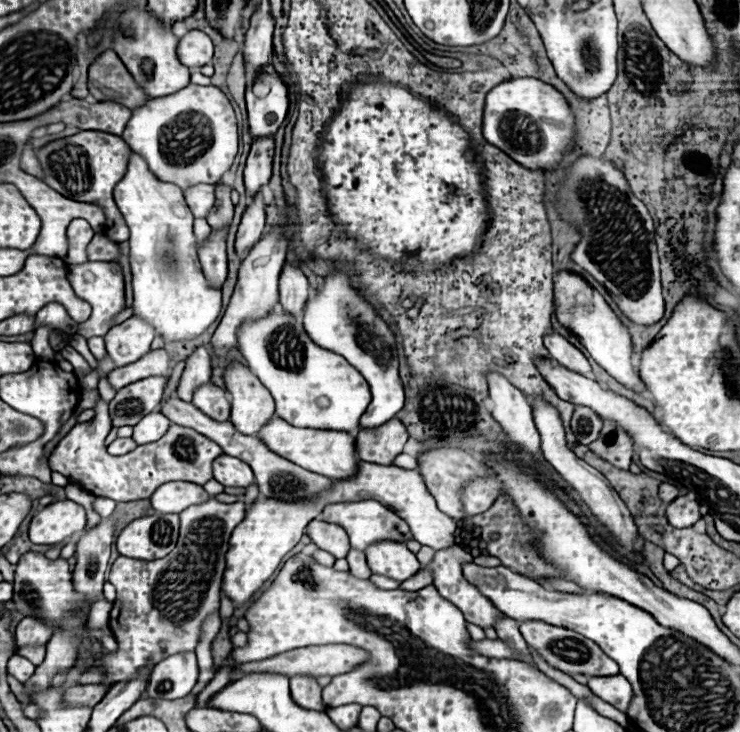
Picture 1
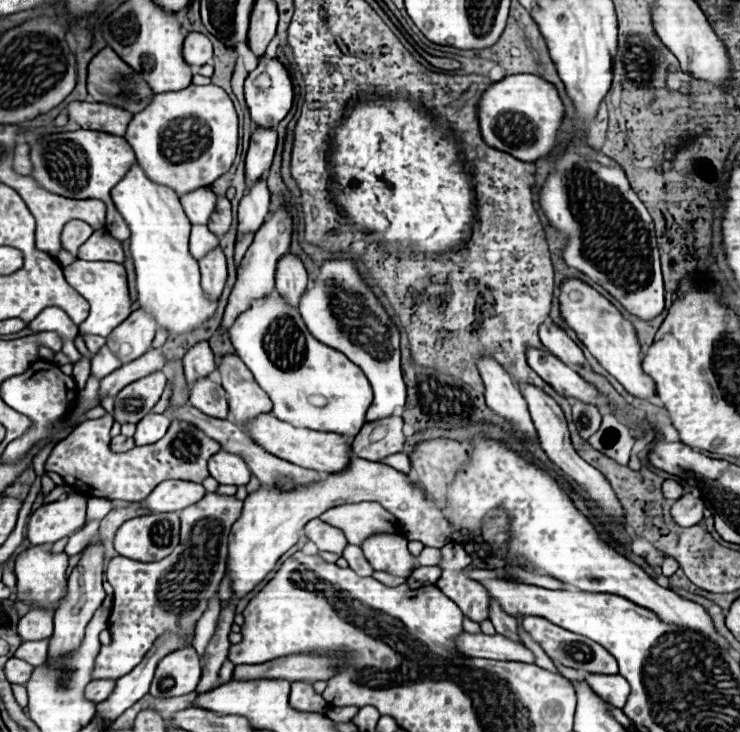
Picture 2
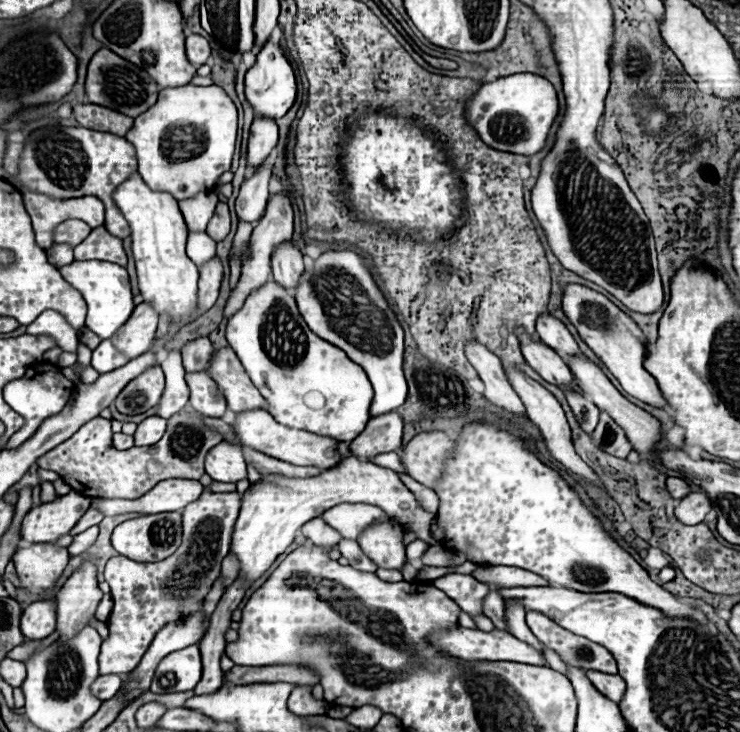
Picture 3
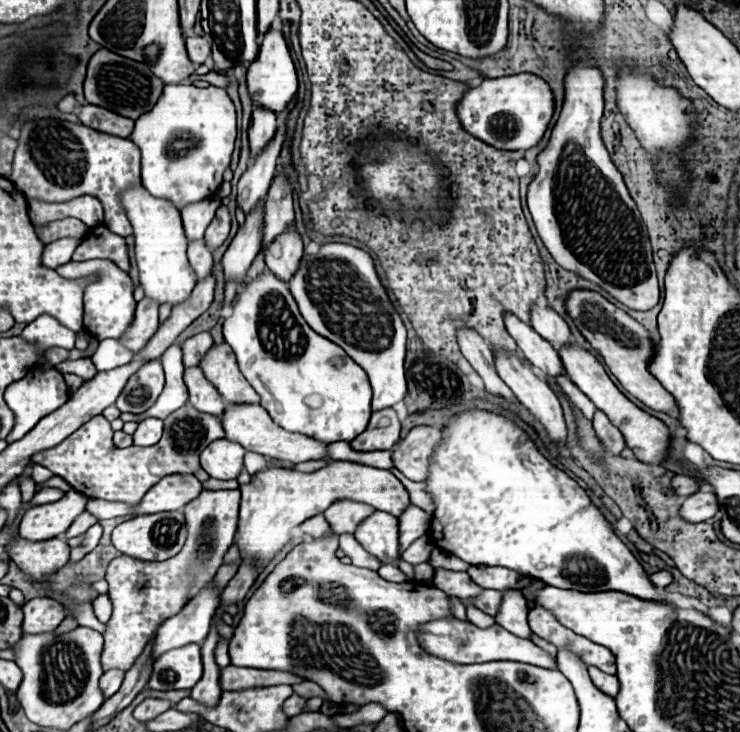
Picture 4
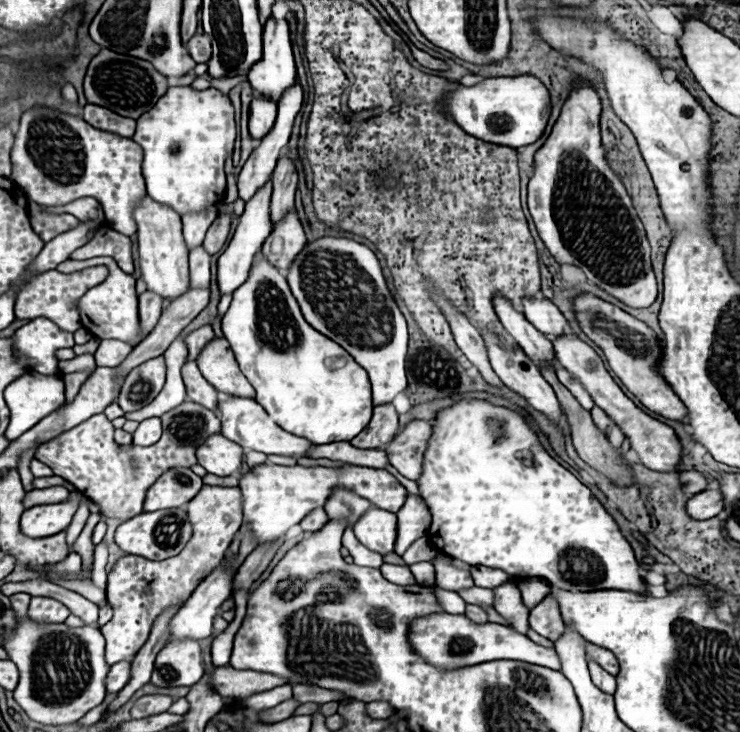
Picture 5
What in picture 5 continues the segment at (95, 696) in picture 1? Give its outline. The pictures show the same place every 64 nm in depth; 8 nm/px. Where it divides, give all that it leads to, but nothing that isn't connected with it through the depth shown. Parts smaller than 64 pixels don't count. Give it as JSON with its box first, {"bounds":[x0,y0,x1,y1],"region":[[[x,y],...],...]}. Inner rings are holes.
{"bounds":[106,662,132,692],"region":[[[130,662],[112,664],[110,674],[106,678],[106,690],[108,692],[120,692],[128,684],[128,680],[130,680],[130,668],[132,668]]]}

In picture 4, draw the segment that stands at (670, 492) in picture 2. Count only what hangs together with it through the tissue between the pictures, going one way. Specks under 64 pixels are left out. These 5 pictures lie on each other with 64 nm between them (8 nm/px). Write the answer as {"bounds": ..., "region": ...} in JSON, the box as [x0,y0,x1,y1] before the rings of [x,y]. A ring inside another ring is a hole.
{"bounds":[674,474,700,496],"region":[[[678,474],[674,476],[674,490],[678,492],[678,496],[692,496],[694,492],[700,490],[700,478],[696,476],[686,476],[686,474]]]}

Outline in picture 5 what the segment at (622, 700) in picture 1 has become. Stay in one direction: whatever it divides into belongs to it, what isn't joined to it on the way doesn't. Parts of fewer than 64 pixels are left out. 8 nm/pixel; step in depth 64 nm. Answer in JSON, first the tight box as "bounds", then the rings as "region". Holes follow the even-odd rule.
{"bounds":[588,662,616,694],"region":[[[588,662],[588,666],[590,666],[590,676],[592,676],[592,682],[602,690],[602,692],[606,692],[606,694],[614,694],[614,688],[616,688],[616,680],[614,680],[614,676],[610,676],[600,664],[596,664],[596,662]]]}

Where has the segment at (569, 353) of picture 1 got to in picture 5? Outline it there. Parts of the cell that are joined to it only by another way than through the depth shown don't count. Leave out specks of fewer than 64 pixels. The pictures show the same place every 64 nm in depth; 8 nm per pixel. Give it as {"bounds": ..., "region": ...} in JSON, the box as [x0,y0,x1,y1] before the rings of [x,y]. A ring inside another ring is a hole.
{"bounds":[522,294,566,340],"region":[[[540,294],[526,296],[526,298],[522,298],[522,306],[524,306],[524,316],[542,334],[548,334],[550,340],[554,340],[554,336],[560,336],[566,332],[566,318],[548,298],[544,298]]]}

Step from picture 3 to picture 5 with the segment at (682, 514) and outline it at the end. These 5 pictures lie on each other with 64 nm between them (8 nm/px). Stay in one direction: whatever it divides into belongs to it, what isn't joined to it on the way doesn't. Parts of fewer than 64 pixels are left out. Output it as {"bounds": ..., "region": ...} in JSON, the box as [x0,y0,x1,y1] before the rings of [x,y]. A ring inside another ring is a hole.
{"bounds":[686,490,724,520],"region":[[[704,490],[694,494],[686,504],[688,514],[694,520],[708,520],[724,510],[724,496],[720,490]]]}

